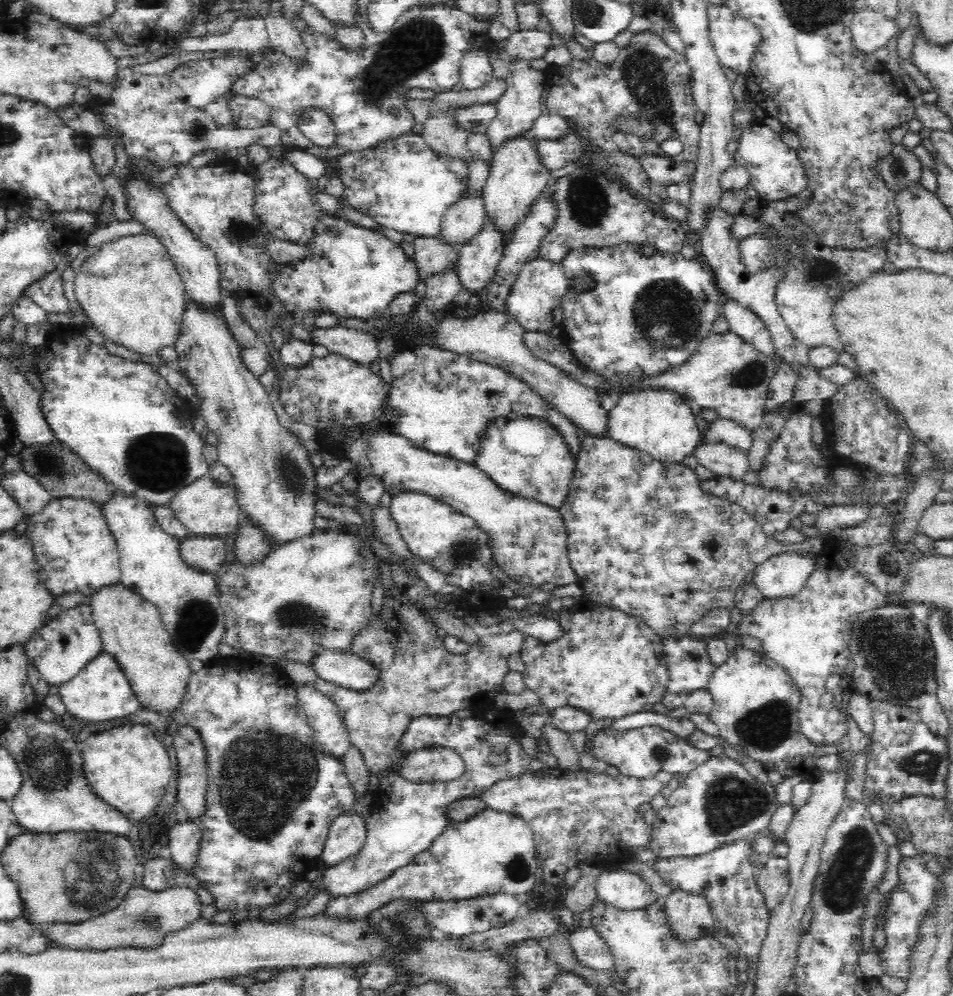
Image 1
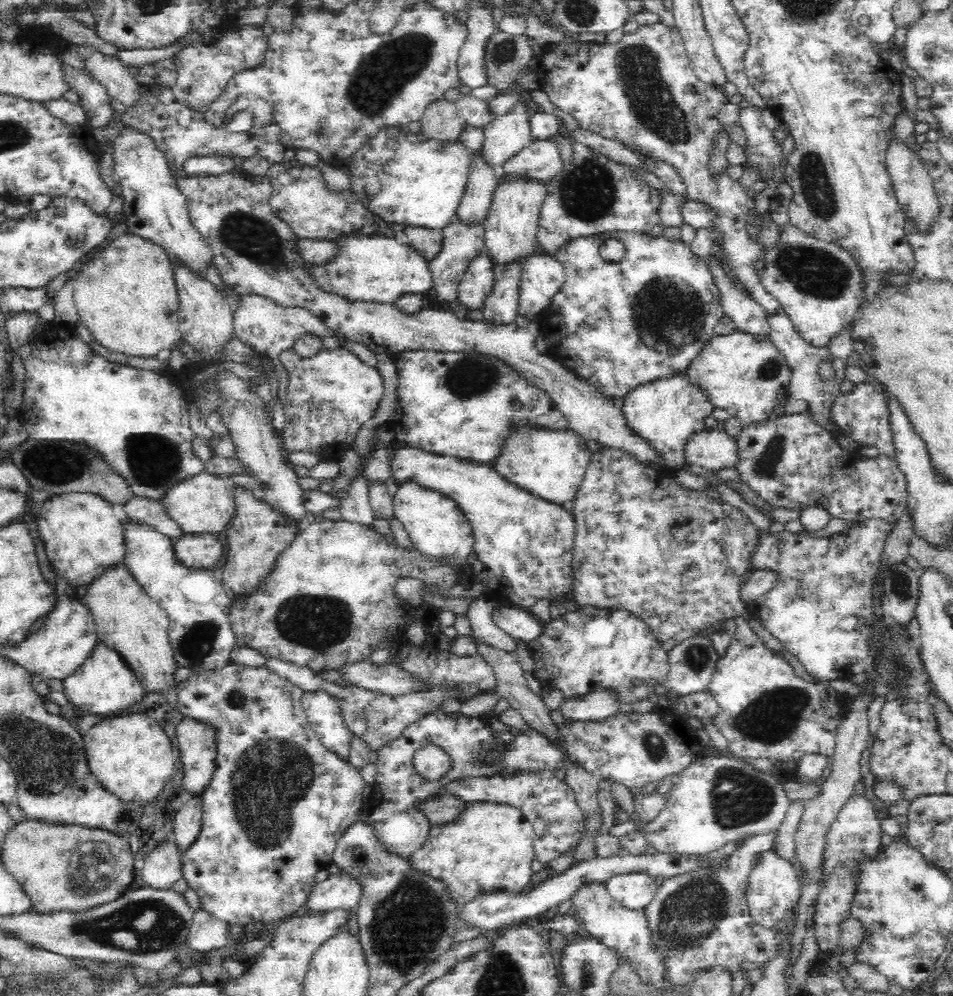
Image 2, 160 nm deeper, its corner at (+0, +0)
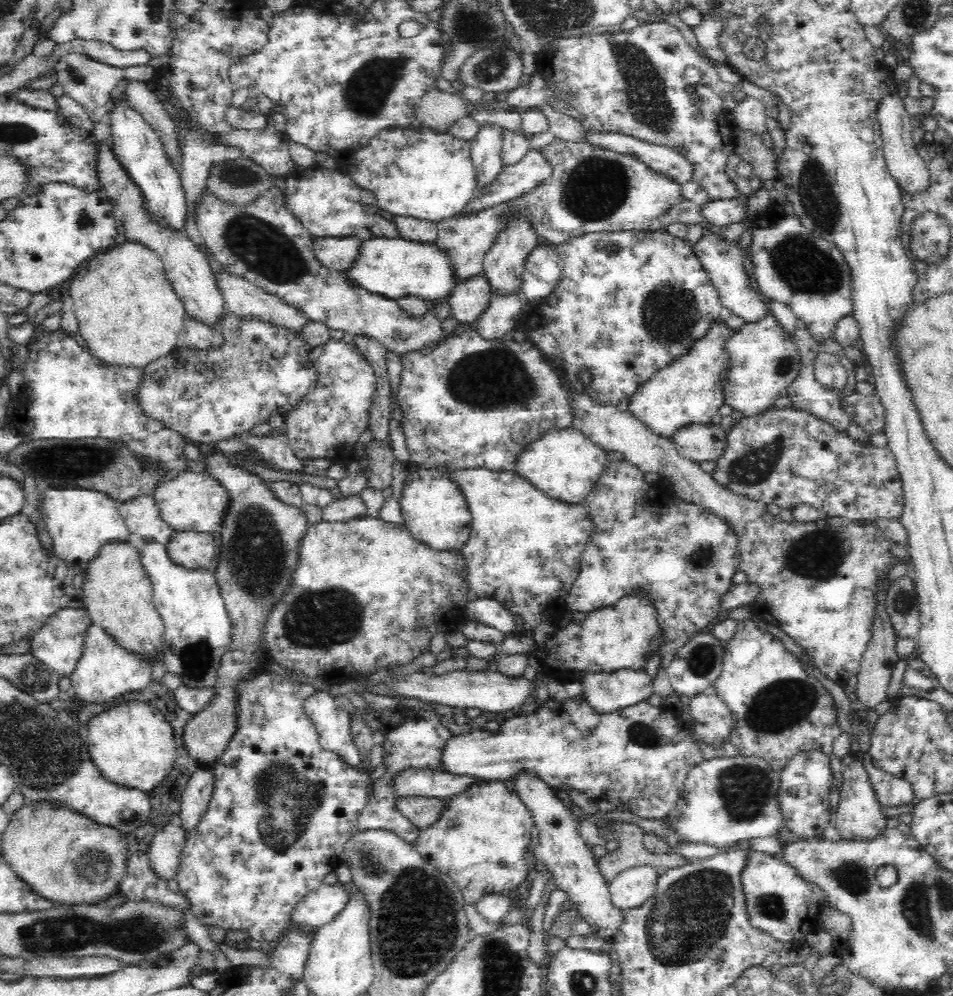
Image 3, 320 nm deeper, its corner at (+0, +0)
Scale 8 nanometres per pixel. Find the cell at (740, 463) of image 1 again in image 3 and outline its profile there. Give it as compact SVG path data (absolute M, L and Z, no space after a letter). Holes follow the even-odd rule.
M720 425L684 426L672 438L679 450L680 456L702 464L702 462L717 462L722 458L726 446L727 434Z

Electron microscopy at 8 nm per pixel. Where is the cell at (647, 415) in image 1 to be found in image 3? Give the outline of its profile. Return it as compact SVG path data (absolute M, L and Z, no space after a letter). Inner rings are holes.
M722 320L716 321L708 334L695 342L686 356L660 370L659 374L644 382L629 398L629 411L632 416L657 437L672 441L684 426L711 425L712 417L719 413L720 406L724 404L720 381L720 372L724 370L725 362L723 346L725 340L734 333L730 332L726 325Z

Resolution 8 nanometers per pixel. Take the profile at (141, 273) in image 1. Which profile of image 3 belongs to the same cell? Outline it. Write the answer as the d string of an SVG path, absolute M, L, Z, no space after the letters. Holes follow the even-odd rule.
M128 240L112 247L106 254L97 254L88 259L70 280L69 295L74 303L73 311L79 324L79 333L90 354L110 365L144 368L176 348L186 314L175 290L166 279L160 256L152 248Z

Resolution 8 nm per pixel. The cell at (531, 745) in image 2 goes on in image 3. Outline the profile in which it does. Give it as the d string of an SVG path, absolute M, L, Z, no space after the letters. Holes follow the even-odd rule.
M581 697L562 704L548 700L537 713L528 716L517 714L506 720L496 732L484 729L455 736L447 743L443 753L444 771L452 774L509 784L520 774L529 774L549 787L565 788L567 791L575 789L592 801L607 801L617 809L622 808L650 820L662 820L672 810L684 790L687 772L702 760L702 752L692 741L683 719L672 711L662 712L660 707L646 700L611 714L598 715L591 712Z

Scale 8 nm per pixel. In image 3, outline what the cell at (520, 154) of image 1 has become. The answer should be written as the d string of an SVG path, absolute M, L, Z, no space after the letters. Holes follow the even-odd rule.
M520 207L506 209L501 216L504 216L503 226L494 238L492 248L486 252L483 259L483 272L493 288L494 294L498 295L520 292L522 272L524 272L526 260L541 241L532 227L530 217Z

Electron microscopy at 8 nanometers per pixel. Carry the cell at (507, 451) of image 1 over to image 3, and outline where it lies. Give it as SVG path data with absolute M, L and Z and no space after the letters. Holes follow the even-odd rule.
M571 426L562 430L554 428L524 446L515 456L512 471L548 498L568 504L582 504L611 457L578 429Z

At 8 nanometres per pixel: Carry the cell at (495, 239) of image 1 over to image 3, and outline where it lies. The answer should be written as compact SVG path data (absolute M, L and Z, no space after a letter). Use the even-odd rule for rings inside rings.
M484 272L462 281L448 296L452 317L460 324L473 326L480 314L488 308L492 294L494 294L493 288Z

